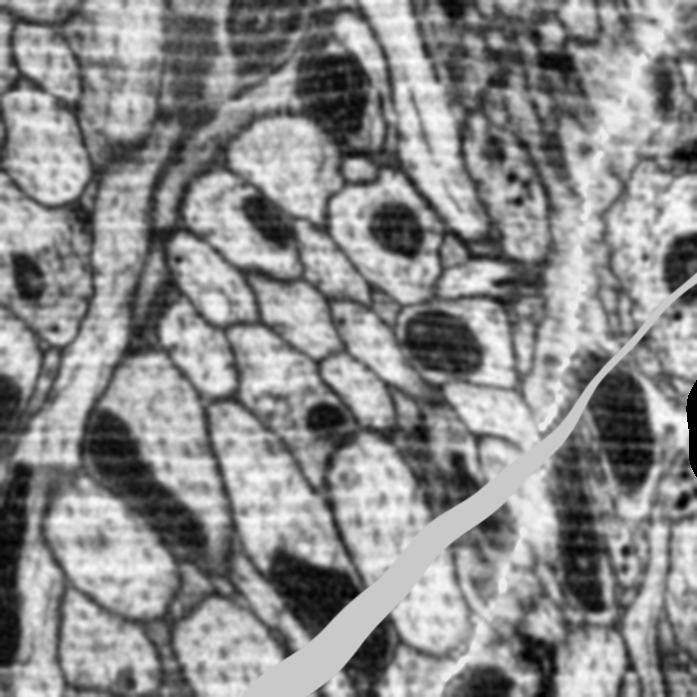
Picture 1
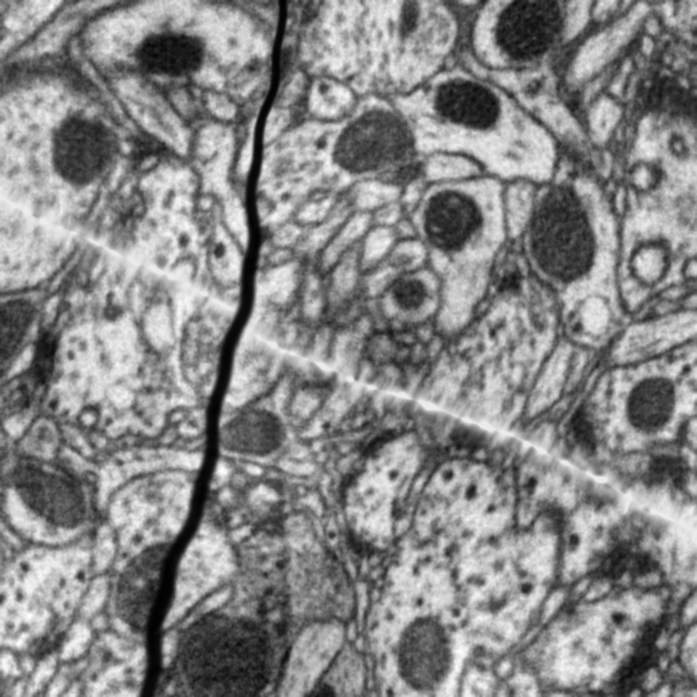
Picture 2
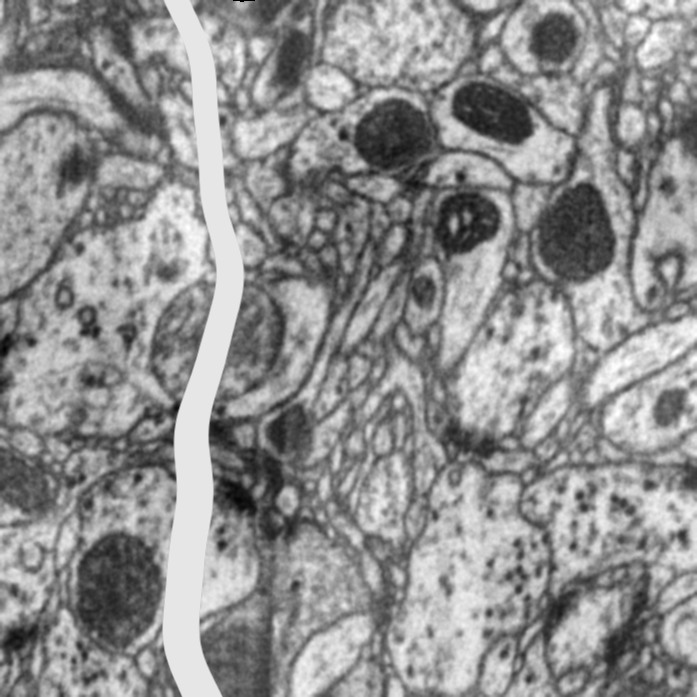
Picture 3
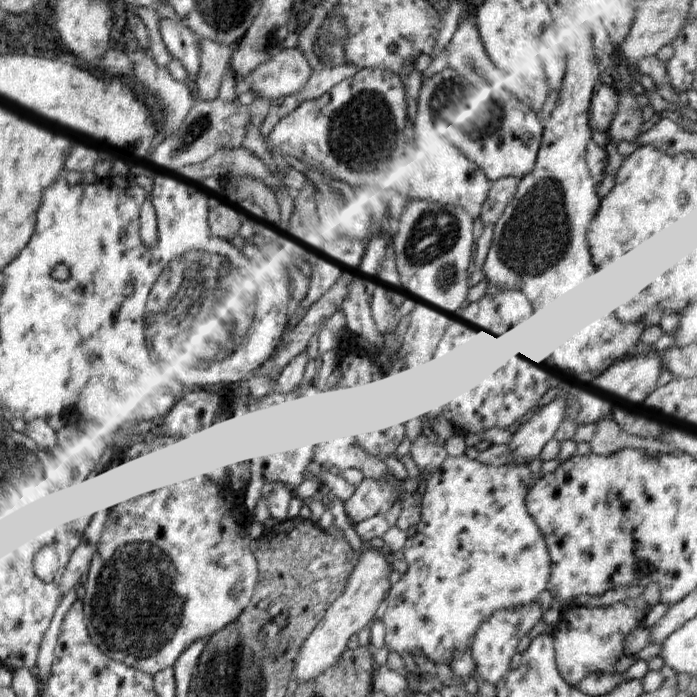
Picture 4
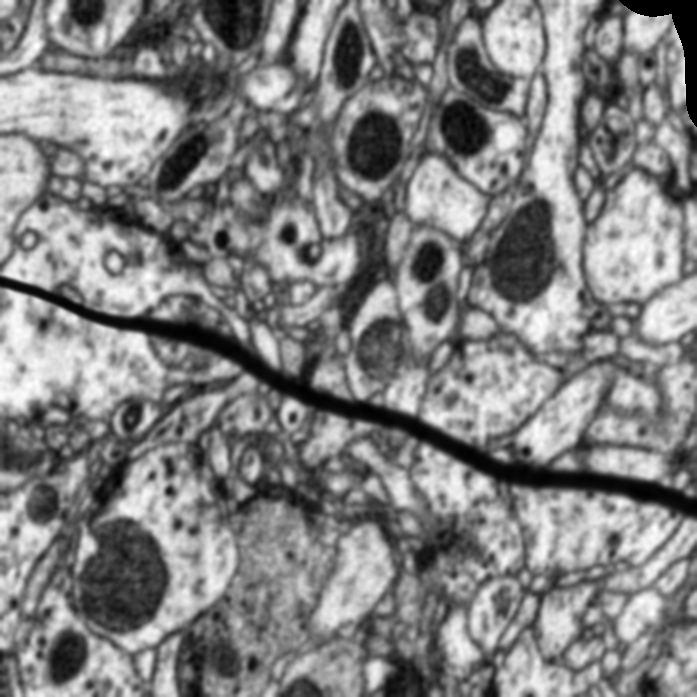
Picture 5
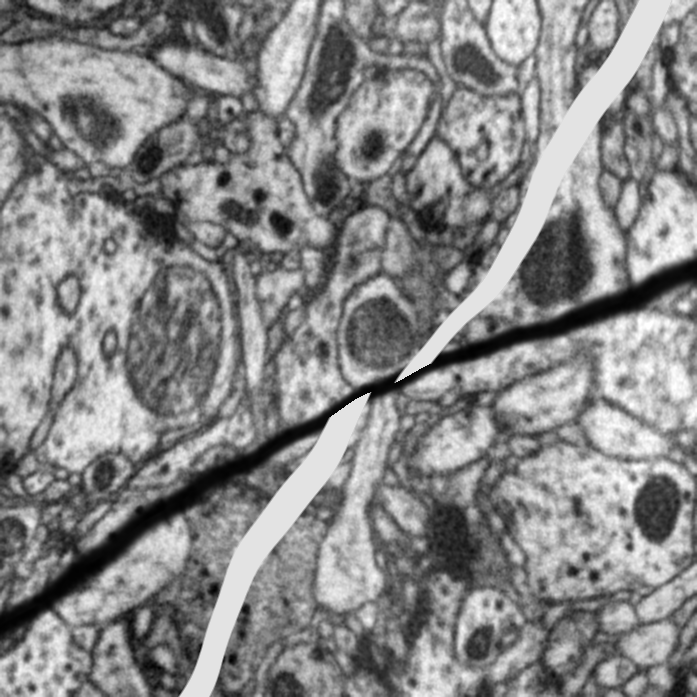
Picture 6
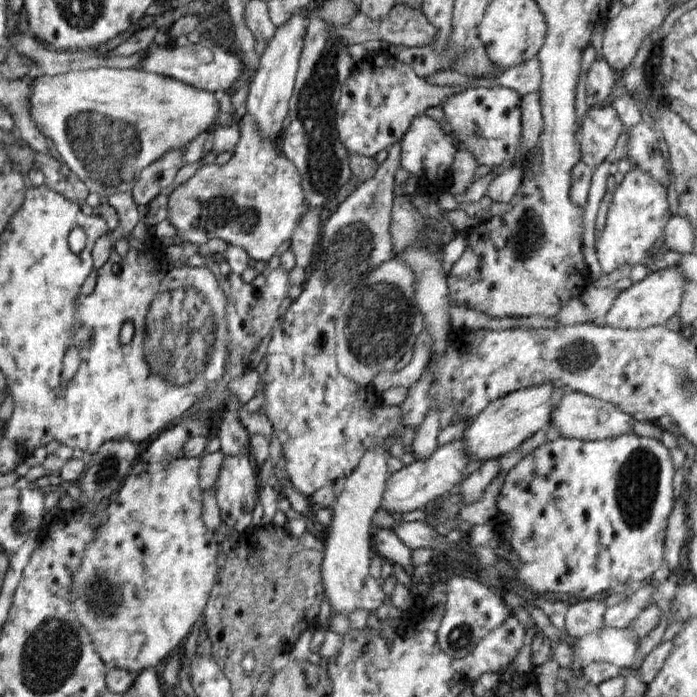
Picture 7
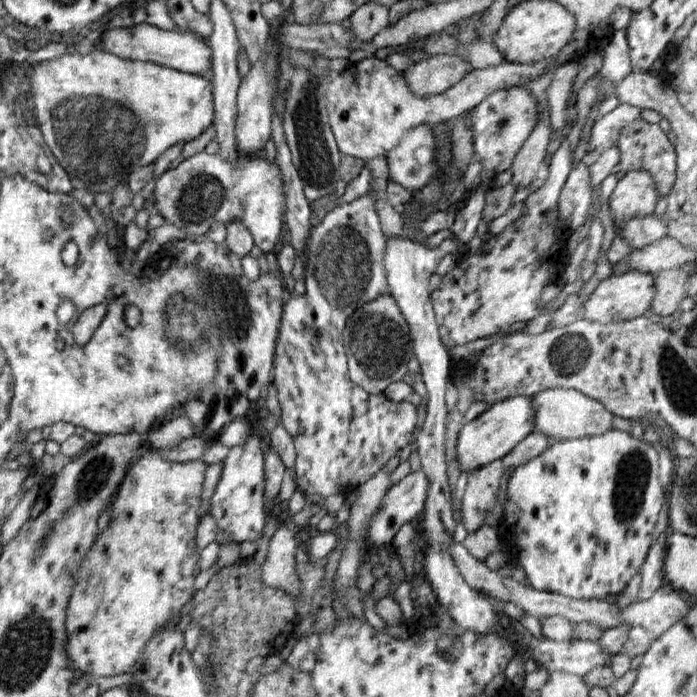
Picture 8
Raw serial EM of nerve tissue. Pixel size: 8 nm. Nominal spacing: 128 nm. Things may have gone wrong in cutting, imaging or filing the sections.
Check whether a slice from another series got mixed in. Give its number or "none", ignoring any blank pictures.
1

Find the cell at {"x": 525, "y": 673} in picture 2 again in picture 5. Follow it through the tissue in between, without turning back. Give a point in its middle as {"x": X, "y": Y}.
{"x": 525, "y": 689}

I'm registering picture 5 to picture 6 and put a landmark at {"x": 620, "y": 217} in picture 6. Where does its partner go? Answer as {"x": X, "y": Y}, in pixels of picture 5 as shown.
{"x": 579, "y": 214}

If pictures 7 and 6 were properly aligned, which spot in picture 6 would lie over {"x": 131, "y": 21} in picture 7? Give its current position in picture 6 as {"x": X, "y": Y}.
{"x": 112, "y": 0}

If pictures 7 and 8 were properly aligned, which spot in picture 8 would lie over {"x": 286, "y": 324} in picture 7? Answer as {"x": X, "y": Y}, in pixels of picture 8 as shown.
{"x": 304, "y": 325}

